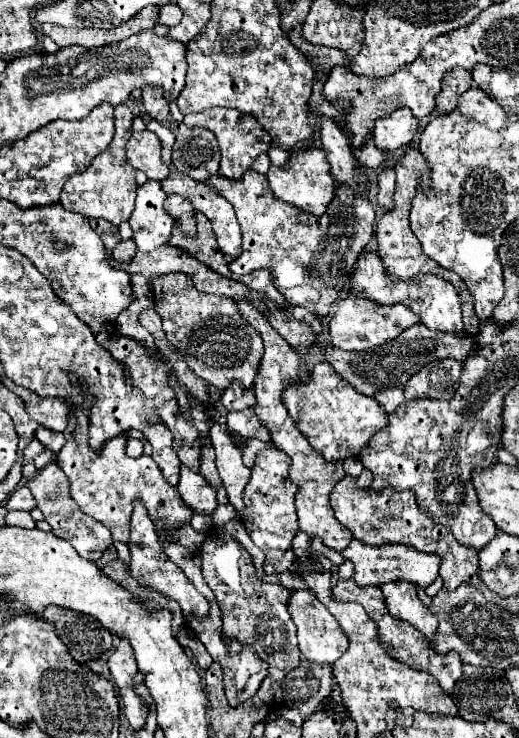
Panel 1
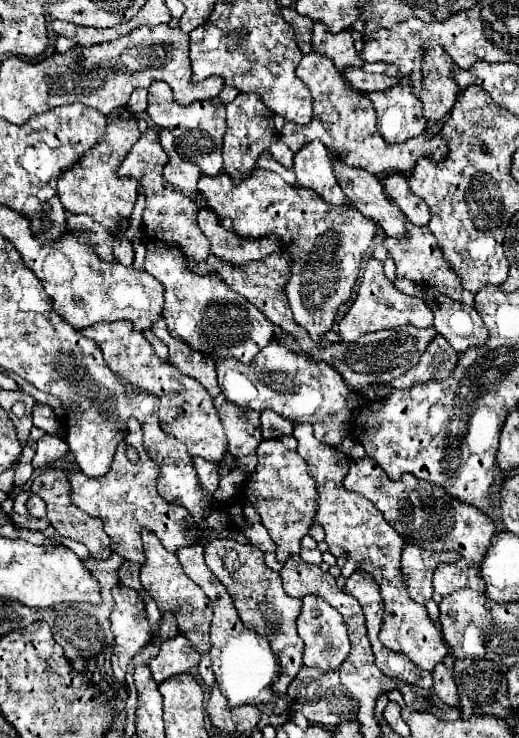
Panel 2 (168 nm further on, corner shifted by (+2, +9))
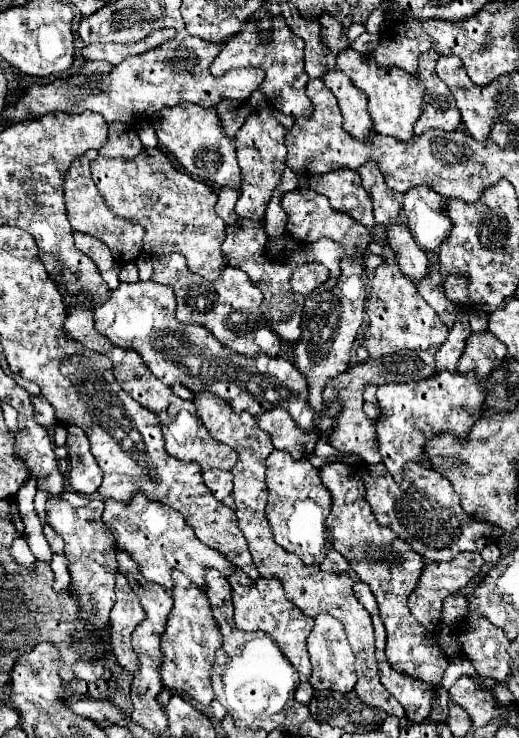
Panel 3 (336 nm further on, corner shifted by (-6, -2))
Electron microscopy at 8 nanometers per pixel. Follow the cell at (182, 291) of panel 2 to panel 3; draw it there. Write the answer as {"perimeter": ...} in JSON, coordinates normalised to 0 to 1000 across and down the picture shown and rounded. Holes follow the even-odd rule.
{"perimeter":[[[329,343],[329,346],[306,346],[291,348],[295,356],[295,381],[318,383],[333,389],[337,405],[341,405],[341,432],[349,438],[380,438],[399,443],[430,467],[445,470],[457,478],[491,484],[499,476],[511,476],[522,484],[538,481],[541,459],[530,454],[514,438],[503,430],[499,413],[503,413],[503,394],[487,386],[476,370],[453,362],[434,362],[426,375],[414,381],[387,378],[383,373],[372,373],[360,364],[356,348]]]}

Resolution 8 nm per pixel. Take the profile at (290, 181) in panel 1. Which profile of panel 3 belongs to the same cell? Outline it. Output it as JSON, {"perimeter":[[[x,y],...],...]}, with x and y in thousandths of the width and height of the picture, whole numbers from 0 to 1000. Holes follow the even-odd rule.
{"perimeter":[[[649,229],[626,237],[599,237],[595,253],[634,270],[638,280],[684,294],[703,308],[719,308],[719,278],[711,262],[696,253],[688,232]]]}

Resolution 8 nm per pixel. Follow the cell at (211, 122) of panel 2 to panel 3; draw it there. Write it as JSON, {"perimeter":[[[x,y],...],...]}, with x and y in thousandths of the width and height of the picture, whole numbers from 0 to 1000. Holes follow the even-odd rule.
{"perimeter":[[[345,140],[299,153],[291,169],[303,178],[306,194],[345,218],[360,234],[418,253],[445,253],[453,259],[464,256],[464,232],[453,215],[453,191],[430,180],[414,145],[399,148],[372,140]]]}

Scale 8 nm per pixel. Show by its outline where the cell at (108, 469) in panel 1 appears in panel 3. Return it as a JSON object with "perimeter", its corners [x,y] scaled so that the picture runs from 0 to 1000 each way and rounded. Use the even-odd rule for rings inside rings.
{"perimeter":[[[264,668],[249,684],[222,676],[202,676],[198,706],[218,720],[225,741],[245,747],[268,763],[276,782],[283,787],[314,793],[318,798],[337,795],[329,782],[333,771],[356,776],[387,798],[395,798],[395,771],[418,771],[434,782],[449,779],[449,763],[441,763],[441,757],[434,757],[426,747],[395,741],[395,736],[387,736],[380,725],[372,725],[372,717],[356,709],[349,695],[326,690],[322,684],[287,679],[272,668]]]}

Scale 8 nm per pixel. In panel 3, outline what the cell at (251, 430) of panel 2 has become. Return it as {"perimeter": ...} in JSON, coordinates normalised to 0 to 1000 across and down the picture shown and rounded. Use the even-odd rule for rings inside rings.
{"perimeter":[[[391,530],[380,533],[372,541],[372,549],[380,554],[380,562],[387,565],[391,576],[407,587],[410,595],[422,600],[434,600],[449,606],[461,617],[453,633],[449,633],[449,676],[453,676],[453,695],[461,717],[468,720],[480,747],[487,752],[487,763],[495,766],[503,782],[518,785],[541,785],[549,795],[549,806],[576,822],[592,836],[611,836],[615,831],[634,831],[657,841],[669,858],[669,869],[684,885],[684,907],[688,907],[688,928],[684,939],[688,944],[715,958],[730,958],[750,969],[775,973],[780,970],[776,957],[730,925],[726,917],[726,898],[723,898],[723,874],[719,874],[719,847],[715,833],[688,817],[680,806],[680,787],[669,776],[630,776],[618,774],[615,766],[588,766],[580,757],[565,749],[553,749],[545,741],[538,741],[526,730],[526,720],[518,714],[511,684],[514,684],[514,657],[511,657],[511,622],[526,611],[522,595],[511,584],[503,584],[491,573],[491,565],[476,557],[453,560],[430,541],[418,541],[418,535]]]}

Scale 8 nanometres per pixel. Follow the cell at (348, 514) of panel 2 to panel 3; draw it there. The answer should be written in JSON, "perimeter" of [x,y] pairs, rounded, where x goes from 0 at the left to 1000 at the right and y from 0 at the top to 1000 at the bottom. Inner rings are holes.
{"perimeter":[[[630,627],[626,633],[618,633],[618,649],[642,673],[642,690],[630,701],[630,730],[642,744],[649,744],[688,774],[696,790],[707,790],[715,795],[730,817],[734,839],[746,852],[746,896],[761,909],[776,915],[811,920],[827,928],[846,928],[854,909],[865,901],[865,893],[842,874],[838,863],[803,844],[784,822],[784,812],[803,795],[819,768],[811,752],[788,744],[788,736],[780,736],[769,725],[757,725],[750,714],[734,714],[723,706],[715,687],[703,676],[699,649],[692,646],[688,633],[669,627]]]}

